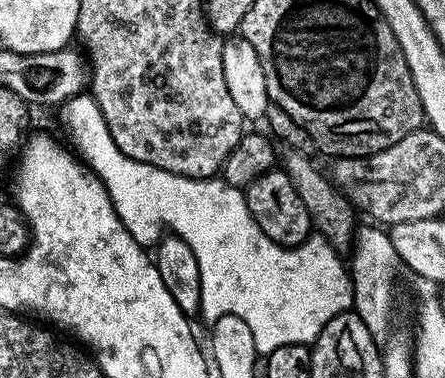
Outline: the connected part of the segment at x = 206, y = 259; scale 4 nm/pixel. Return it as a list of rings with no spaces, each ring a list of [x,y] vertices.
[[[84,92],[70,98],[60,107],[59,113],[75,144],[74,149],[98,175],[103,187],[109,192],[117,216],[133,236],[133,240],[150,243],[151,226],[164,222],[172,235],[189,244],[200,265],[201,274],[201,317],[212,324],[221,316],[240,317],[248,324],[253,340],[258,344],[282,344],[285,342],[314,343],[319,333],[338,314],[352,309],[351,275],[340,255],[331,247],[326,238],[312,236],[300,246],[279,246],[261,228],[247,207],[246,193],[240,187],[231,186],[222,180],[200,180],[182,178],[180,174],[165,172],[156,166],[133,160],[116,147],[108,125],[105,124],[100,106],[90,93]]]

